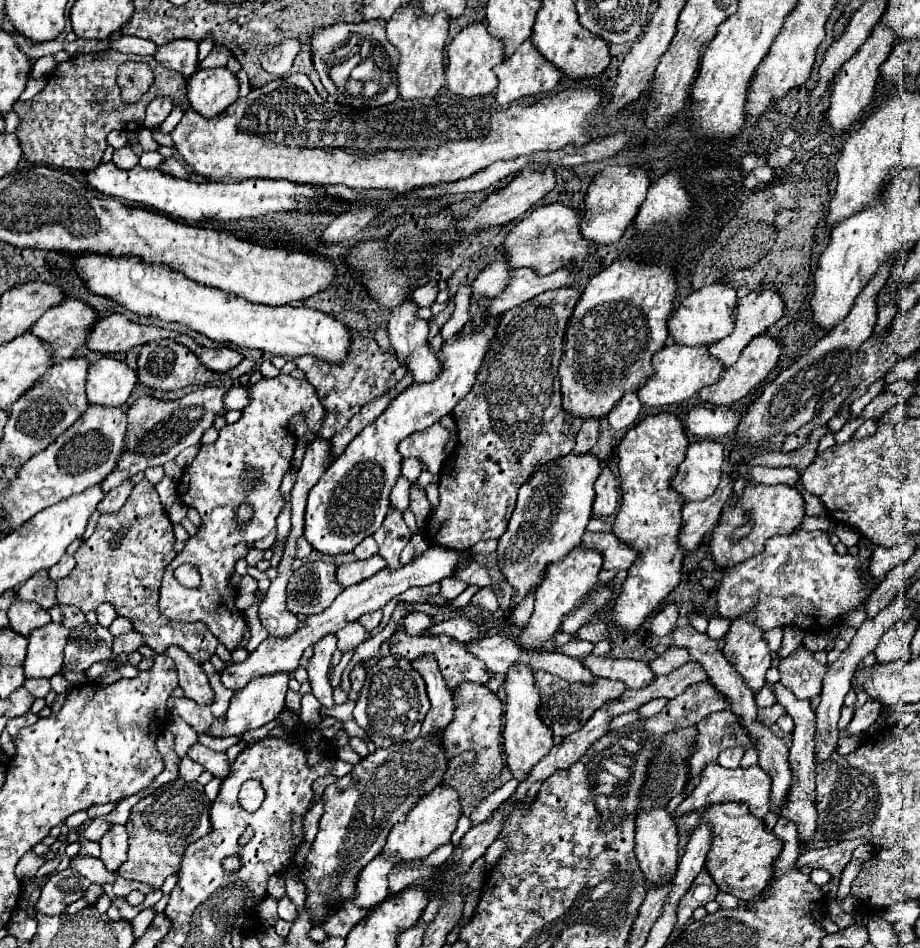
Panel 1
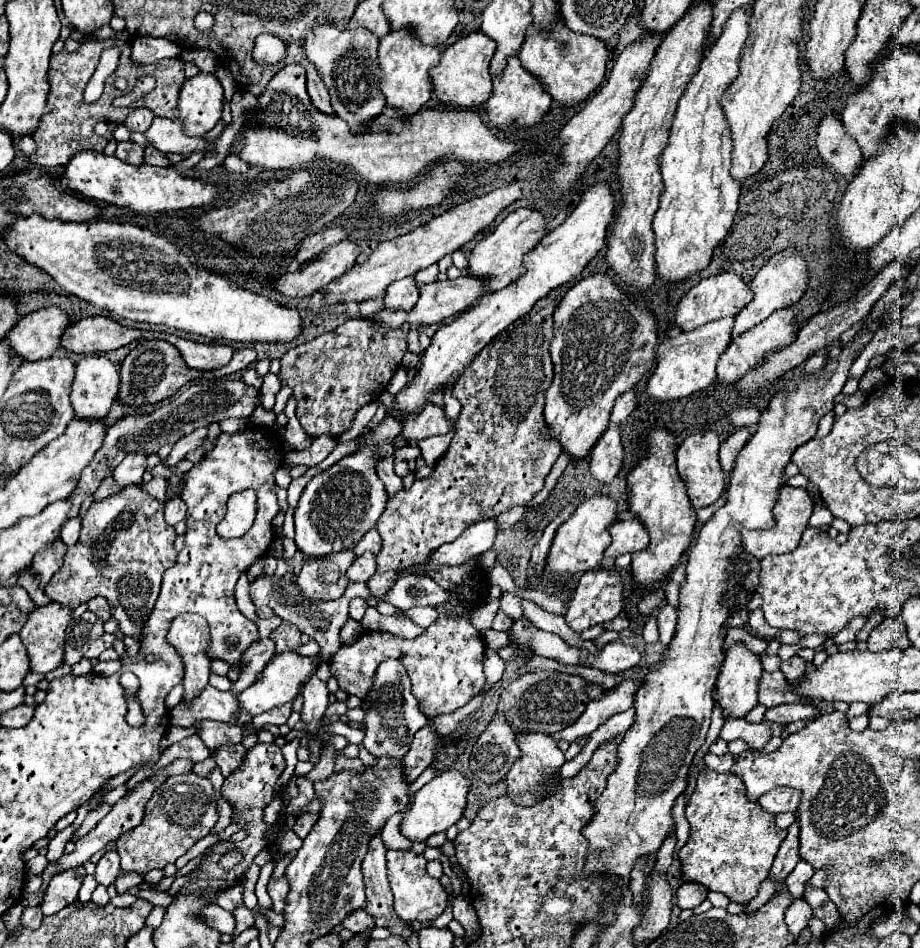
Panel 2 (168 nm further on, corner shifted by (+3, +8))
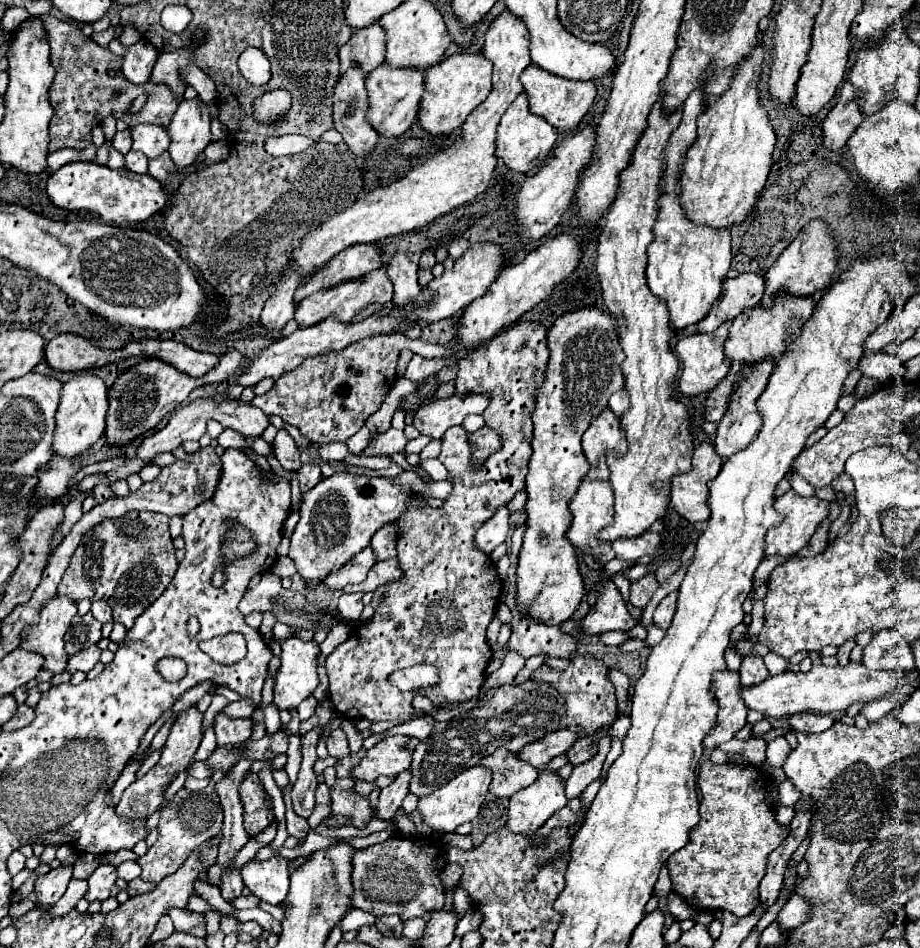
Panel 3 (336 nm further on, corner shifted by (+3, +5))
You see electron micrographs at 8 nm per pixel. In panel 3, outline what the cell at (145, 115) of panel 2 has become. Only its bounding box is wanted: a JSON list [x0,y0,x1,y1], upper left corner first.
[112,129,132,155]

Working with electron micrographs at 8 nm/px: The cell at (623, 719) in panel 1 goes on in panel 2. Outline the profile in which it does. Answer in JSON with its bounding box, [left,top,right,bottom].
[564,735,590,761]

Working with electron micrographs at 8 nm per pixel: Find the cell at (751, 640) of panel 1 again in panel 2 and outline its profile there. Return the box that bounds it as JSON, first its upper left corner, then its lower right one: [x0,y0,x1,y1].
[716,642,764,716]

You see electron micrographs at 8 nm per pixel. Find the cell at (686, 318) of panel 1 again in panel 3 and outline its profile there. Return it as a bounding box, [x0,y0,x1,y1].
[698,273,764,333]

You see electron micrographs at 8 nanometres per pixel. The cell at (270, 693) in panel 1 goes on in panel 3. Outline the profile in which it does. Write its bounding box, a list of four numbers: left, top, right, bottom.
[274,635,318,709]

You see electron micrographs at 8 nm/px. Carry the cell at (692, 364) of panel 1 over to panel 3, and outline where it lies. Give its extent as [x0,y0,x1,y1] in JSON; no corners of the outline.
[676,321,730,395]

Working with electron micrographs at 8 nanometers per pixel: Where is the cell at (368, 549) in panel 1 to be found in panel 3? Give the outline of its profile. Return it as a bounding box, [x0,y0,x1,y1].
[370,525,398,561]

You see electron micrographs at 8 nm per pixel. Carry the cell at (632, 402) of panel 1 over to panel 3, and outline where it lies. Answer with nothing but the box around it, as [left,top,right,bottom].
[610,389,630,417]

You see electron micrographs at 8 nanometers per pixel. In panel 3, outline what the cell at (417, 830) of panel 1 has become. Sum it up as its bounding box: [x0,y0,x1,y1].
[418,765,492,833]

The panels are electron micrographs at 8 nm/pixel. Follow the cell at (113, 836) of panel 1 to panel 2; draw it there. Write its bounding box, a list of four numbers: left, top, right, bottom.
[94,850,120,884]

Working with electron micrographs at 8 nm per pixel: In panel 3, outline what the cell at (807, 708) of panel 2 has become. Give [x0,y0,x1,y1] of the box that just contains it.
[788,713,834,733]

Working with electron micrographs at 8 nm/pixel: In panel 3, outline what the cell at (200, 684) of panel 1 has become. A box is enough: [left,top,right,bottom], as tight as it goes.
[214,715,252,747]

